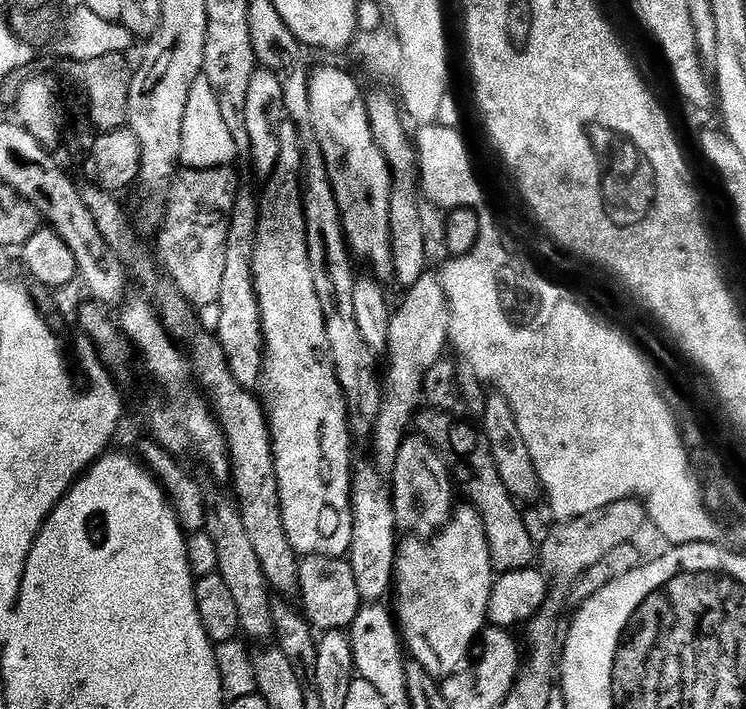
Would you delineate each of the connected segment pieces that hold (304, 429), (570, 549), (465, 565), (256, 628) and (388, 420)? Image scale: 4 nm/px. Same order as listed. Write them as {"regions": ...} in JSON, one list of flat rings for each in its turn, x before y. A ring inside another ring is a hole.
{"regions":[[[270,188,260,204,261,218,257,221,255,254,252,258,252,286,256,294,256,307,260,310,260,331,264,333,264,374,262,377,262,403,268,417,268,429,272,431,272,449,274,450,274,466,278,474,278,494,282,510,282,526,290,546,296,551,297,557,306,556,338,556,347,557,348,548,352,545,352,443,354,437,350,431,348,407,342,394,342,386,336,377,336,371,330,358,330,350,326,342,326,322,322,314,322,302,318,302,318,290,314,290,314,274,310,274,310,254,305,240,305,220,303,209,297,206,300,198,299,189]],[[629,498,614,502,597,512,557,523,557,528,545,538,544,544,542,540,539,545,539,563,553,585,572,584,582,573,590,570,590,566,594,566,598,558,603,558,609,550,614,550,614,546,635,541,636,531,643,526,644,520,646,524,645,505,639,499]],[[471,506,463,507,457,507,444,527,431,538,409,535,404,538,408,540,399,541,396,550,394,620,406,645,407,655,412,655,416,659,413,661,433,678,443,678,460,671,469,659,468,647,477,643,488,624,488,603,494,583,490,546,486,542,486,530,482,526,480,513]],[[231,499,211,501,203,531,207,532,214,542,214,551,218,554,216,571,220,573,222,582,226,582,226,587,230,589,230,594,238,605,241,633,245,637,253,636,256,640,271,637,273,631,270,589,262,574,262,562,258,562,258,554,246,534,246,526,242,526,239,508]],[[426,270,413,285,406,288,404,301,392,314,390,330,388,331,388,369,382,372,382,395,380,398,380,409,378,410,376,423,372,425,371,443,376,443,376,452,380,456,395,457,396,449,404,441,410,425,422,404,422,393,424,391,424,375,434,362,438,362,445,355,444,347,450,344,448,330,450,328,450,310,446,290,442,286,439,275,435,271]]]}

